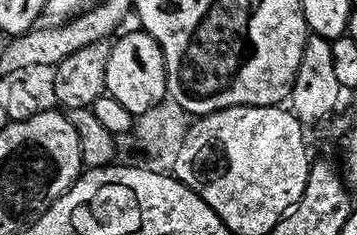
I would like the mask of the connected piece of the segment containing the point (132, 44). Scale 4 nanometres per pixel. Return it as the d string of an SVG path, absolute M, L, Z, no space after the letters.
M135 32L115 38L110 51L110 63L106 63L106 93L107 96L118 99L126 111L139 115L155 110L165 100L168 88L160 44L149 33Z

